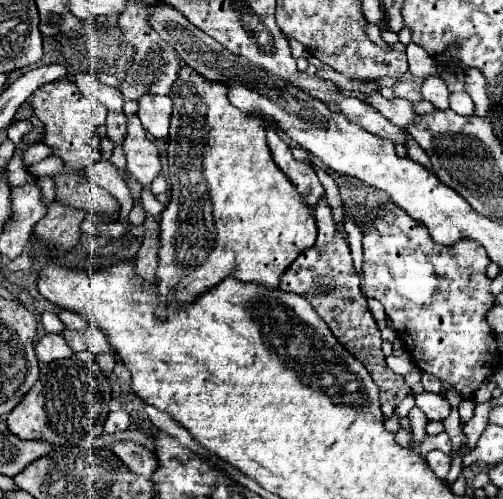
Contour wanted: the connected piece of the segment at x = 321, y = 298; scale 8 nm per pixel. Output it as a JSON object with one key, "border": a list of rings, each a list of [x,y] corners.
{"border":[[[326,200],[318,202],[314,210],[314,218],[318,226],[318,238],[314,246],[304,250],[292,262],[288,272],[284,272],[280,290],[304,296],[318,312],[318,316],[328,324],[336,340],[340,340],[340,344],[344,344],[344,348],[348,348],[348,352],[352,352],[352,356],[356,356],[356,360],[360,360],[366,366],[372,380],[380,388],[380,402],[382,402],[380,408],[384,410],[384,418],[390,418],[394,414],[396,404],[400,404],[410,394],[410,388],[402,376],[394,374],[386,366],[386,356],[382,354],[380,330],[376,326],[376,320],[368,312],[366,296],[360,292],[360,278],[352,266],[350,248],[344,242],[344,236],[336,228],[332,220],[332,210]]]}

